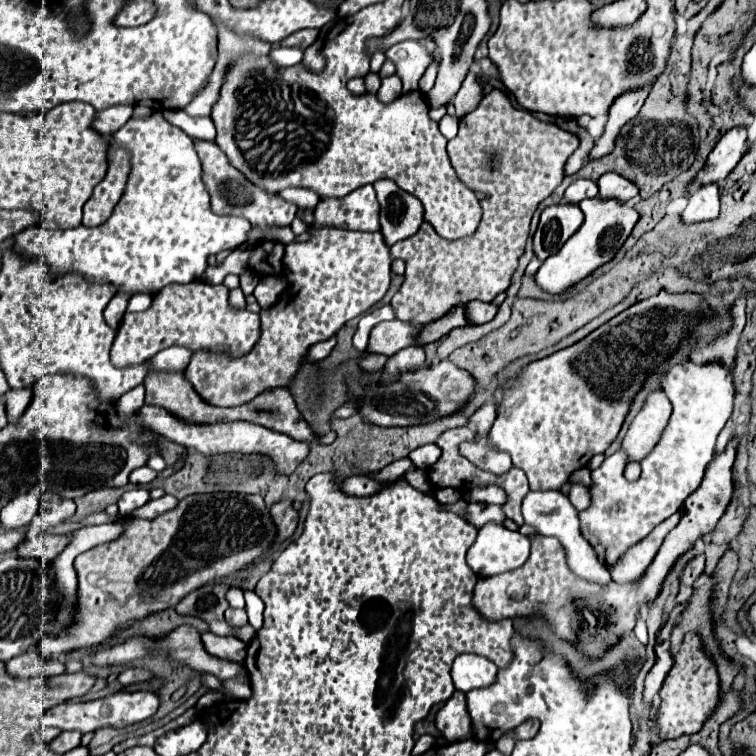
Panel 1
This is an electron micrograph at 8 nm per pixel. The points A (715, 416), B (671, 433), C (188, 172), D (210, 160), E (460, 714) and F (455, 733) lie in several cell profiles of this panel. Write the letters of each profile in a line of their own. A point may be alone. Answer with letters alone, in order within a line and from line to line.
A B
C
D
E F

